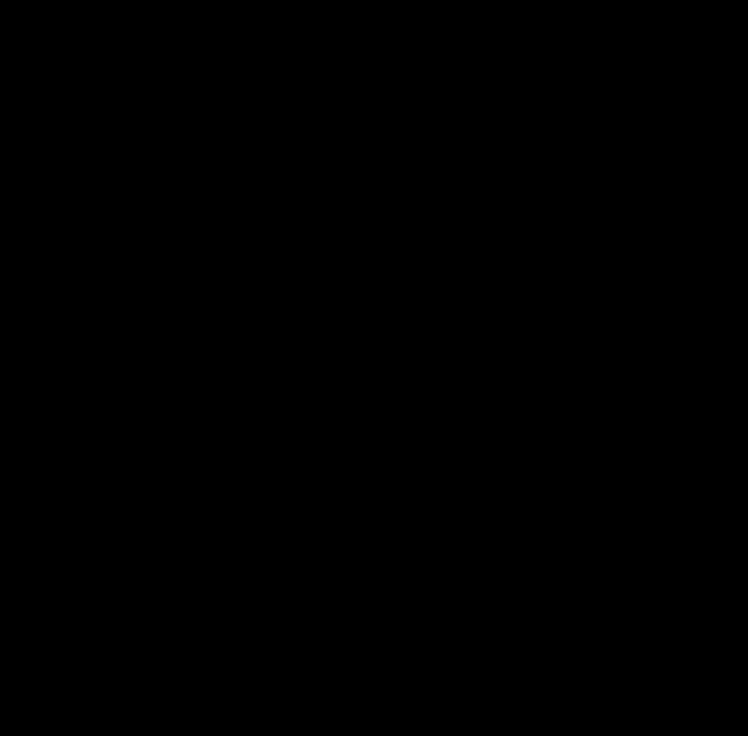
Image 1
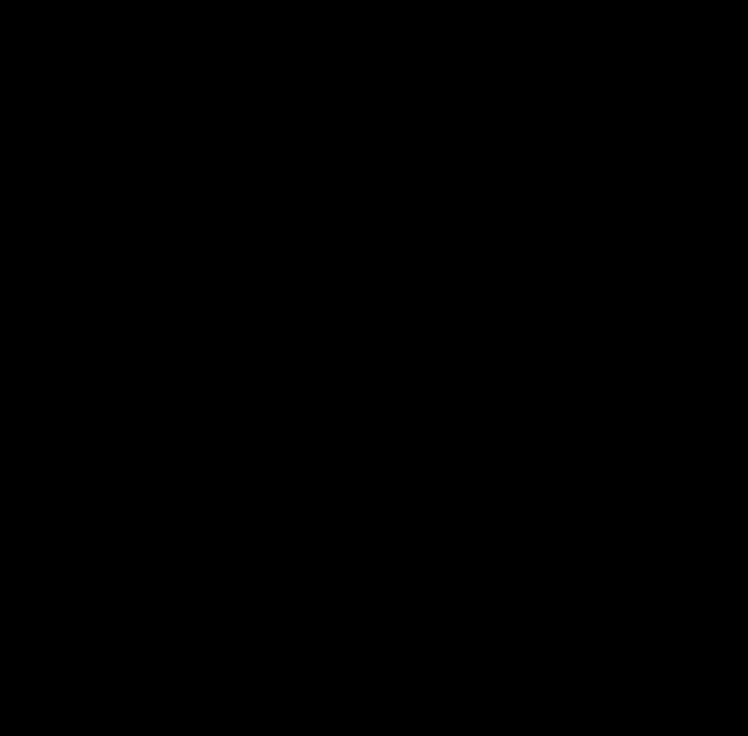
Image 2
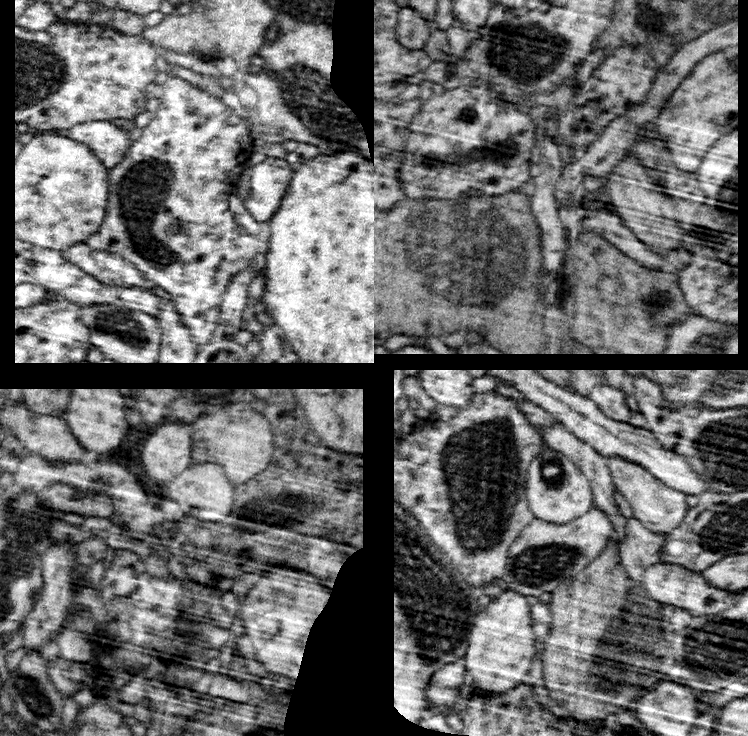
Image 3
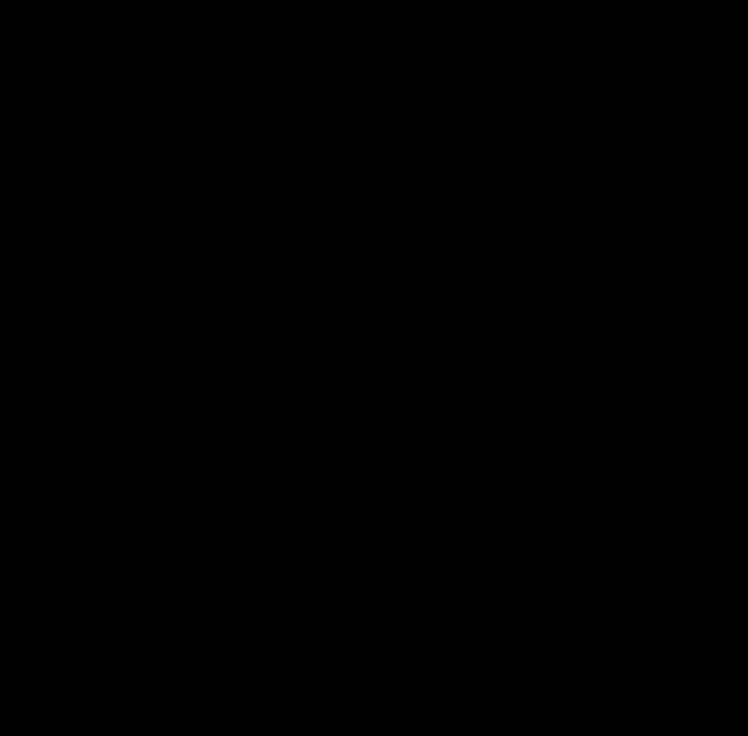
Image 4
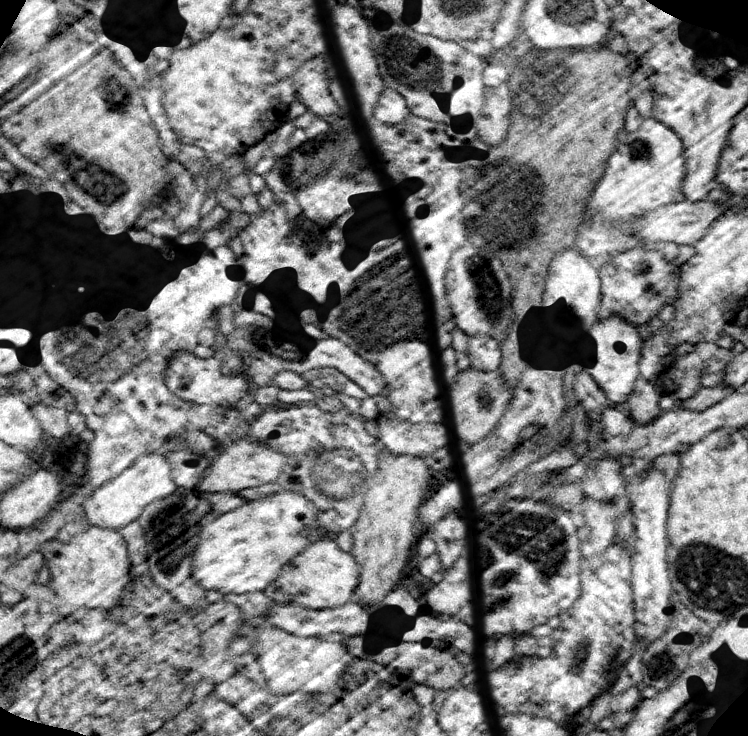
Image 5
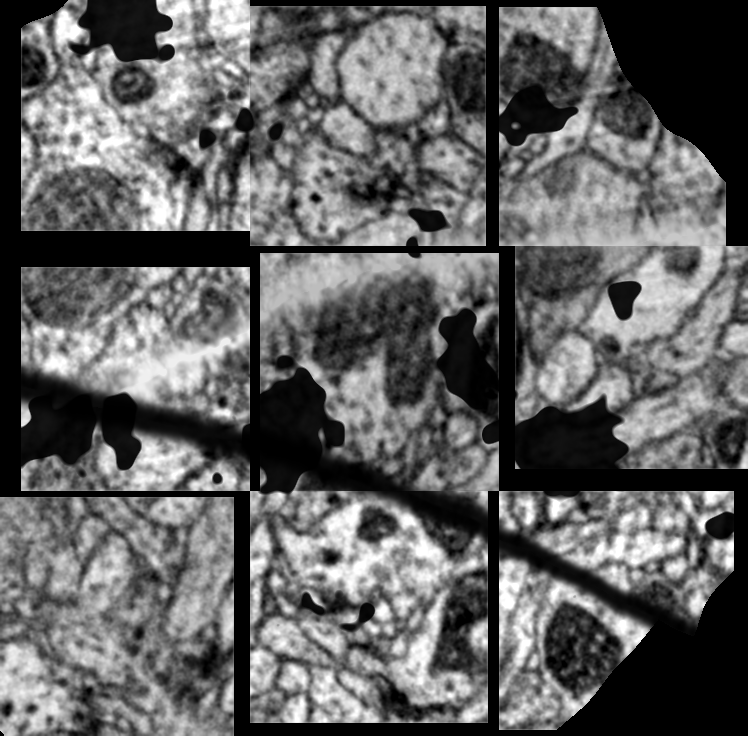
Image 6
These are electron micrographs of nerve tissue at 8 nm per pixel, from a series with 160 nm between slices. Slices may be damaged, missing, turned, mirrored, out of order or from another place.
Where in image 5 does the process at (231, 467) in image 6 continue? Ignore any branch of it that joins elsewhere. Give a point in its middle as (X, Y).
(326, 575)

